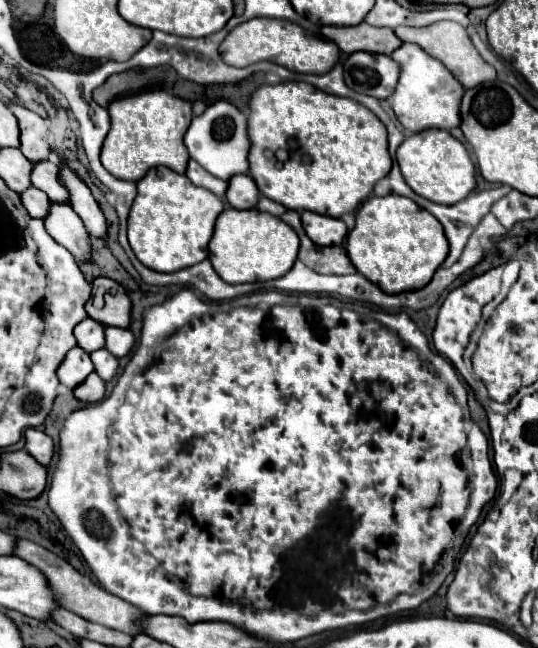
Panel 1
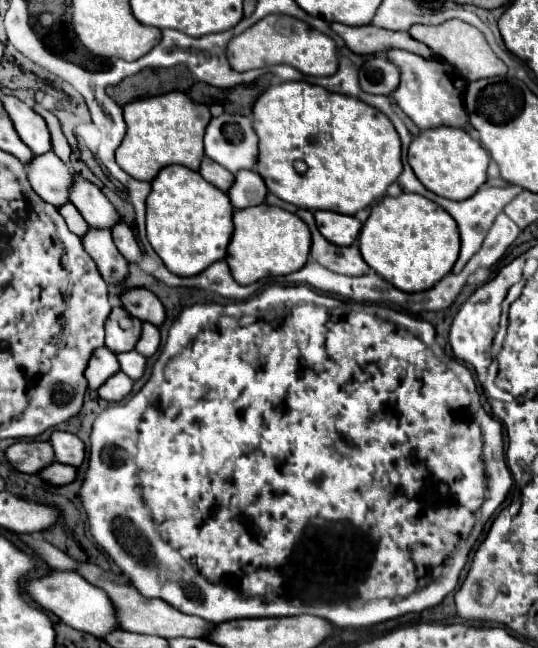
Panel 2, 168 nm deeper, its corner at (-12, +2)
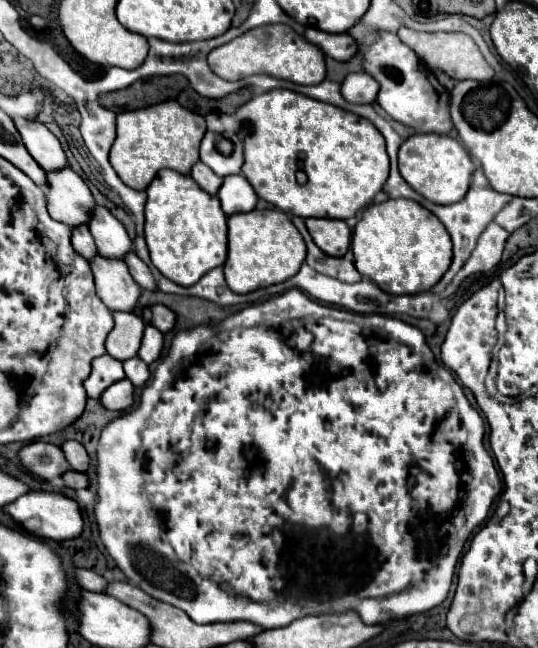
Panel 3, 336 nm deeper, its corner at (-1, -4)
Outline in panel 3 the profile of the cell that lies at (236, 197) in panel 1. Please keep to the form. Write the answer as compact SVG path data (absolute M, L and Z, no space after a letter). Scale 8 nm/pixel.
M227 175L223 179L223 185L217 193L221 207L225 215L241 213L241 211L253 211L257 203L257 195L253 187L249 187L249 181L243 175Z

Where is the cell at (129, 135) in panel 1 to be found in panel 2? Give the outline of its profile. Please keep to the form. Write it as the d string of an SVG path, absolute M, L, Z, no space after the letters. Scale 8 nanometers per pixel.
M172 91L158 97L138 99L124 107L124 121L128 125L122 145L116 149L116 163L140 181L152 181L166 165L184 165L198 169L204 157L202 137L212 115L206 105L194 103L186 93Z

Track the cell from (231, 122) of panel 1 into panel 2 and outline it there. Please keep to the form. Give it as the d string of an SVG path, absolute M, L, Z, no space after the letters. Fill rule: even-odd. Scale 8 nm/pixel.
M224 113L210 121L204 135L204 149L210 159L226 167L230 173L256 167L256 133L252 119L244 115ZM254 165L254 167L240 167Z

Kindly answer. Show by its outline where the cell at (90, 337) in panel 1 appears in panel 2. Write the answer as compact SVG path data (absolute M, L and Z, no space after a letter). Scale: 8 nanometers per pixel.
M114 307L108 323L106 323L106 347L112 349L114 353L124 353L132 351L136 347L136 341L140 339L140 329L142 321L132 319L132 327L126 329L122 327L122 319L126 319L128 313L122 307Z

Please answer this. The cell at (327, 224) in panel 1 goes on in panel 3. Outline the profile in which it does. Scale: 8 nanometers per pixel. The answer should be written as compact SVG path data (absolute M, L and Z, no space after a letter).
M305 219L307 229L321 247L321 251L329 255L345 255L349 243L351 243L351 229L347 227L345 221L335 221L335 219Z

